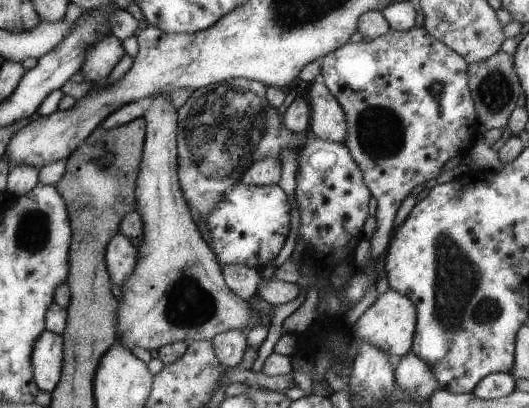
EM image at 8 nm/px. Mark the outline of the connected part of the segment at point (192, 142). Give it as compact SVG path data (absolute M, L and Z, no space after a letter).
M241 78L198 87L177 108L177 183L193 219L205 221L250 162L262 158L258 150L268 140L268 128L276 124L276 109L265 98L262 83Z

